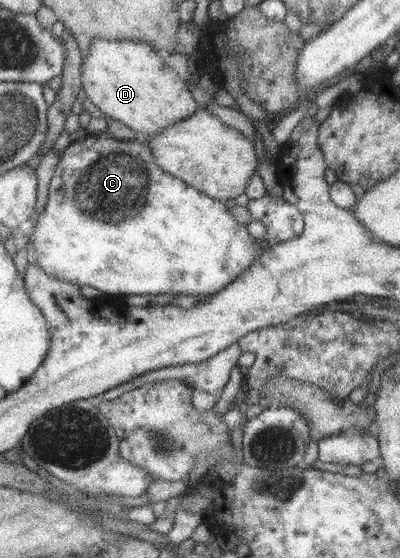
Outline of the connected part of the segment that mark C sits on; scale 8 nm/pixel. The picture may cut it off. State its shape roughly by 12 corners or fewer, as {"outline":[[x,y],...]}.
{"outline":[[70,142],[29,258],[115,295],[215,295],[263,251],[149,144]]}

